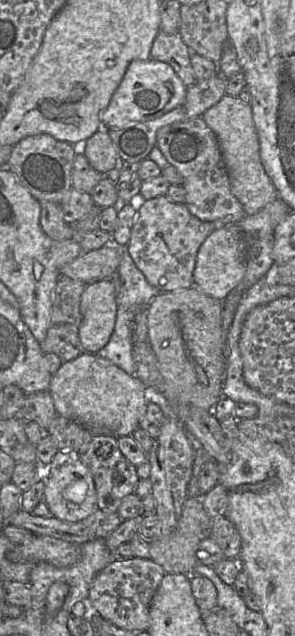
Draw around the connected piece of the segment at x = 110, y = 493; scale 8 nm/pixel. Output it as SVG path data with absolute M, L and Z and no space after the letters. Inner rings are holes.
M93 436L92 440L83 444L77 453L93 476L98 509L117 512L122 501L134 493L139 481L136 466L126 459L118 447L118 438Z

